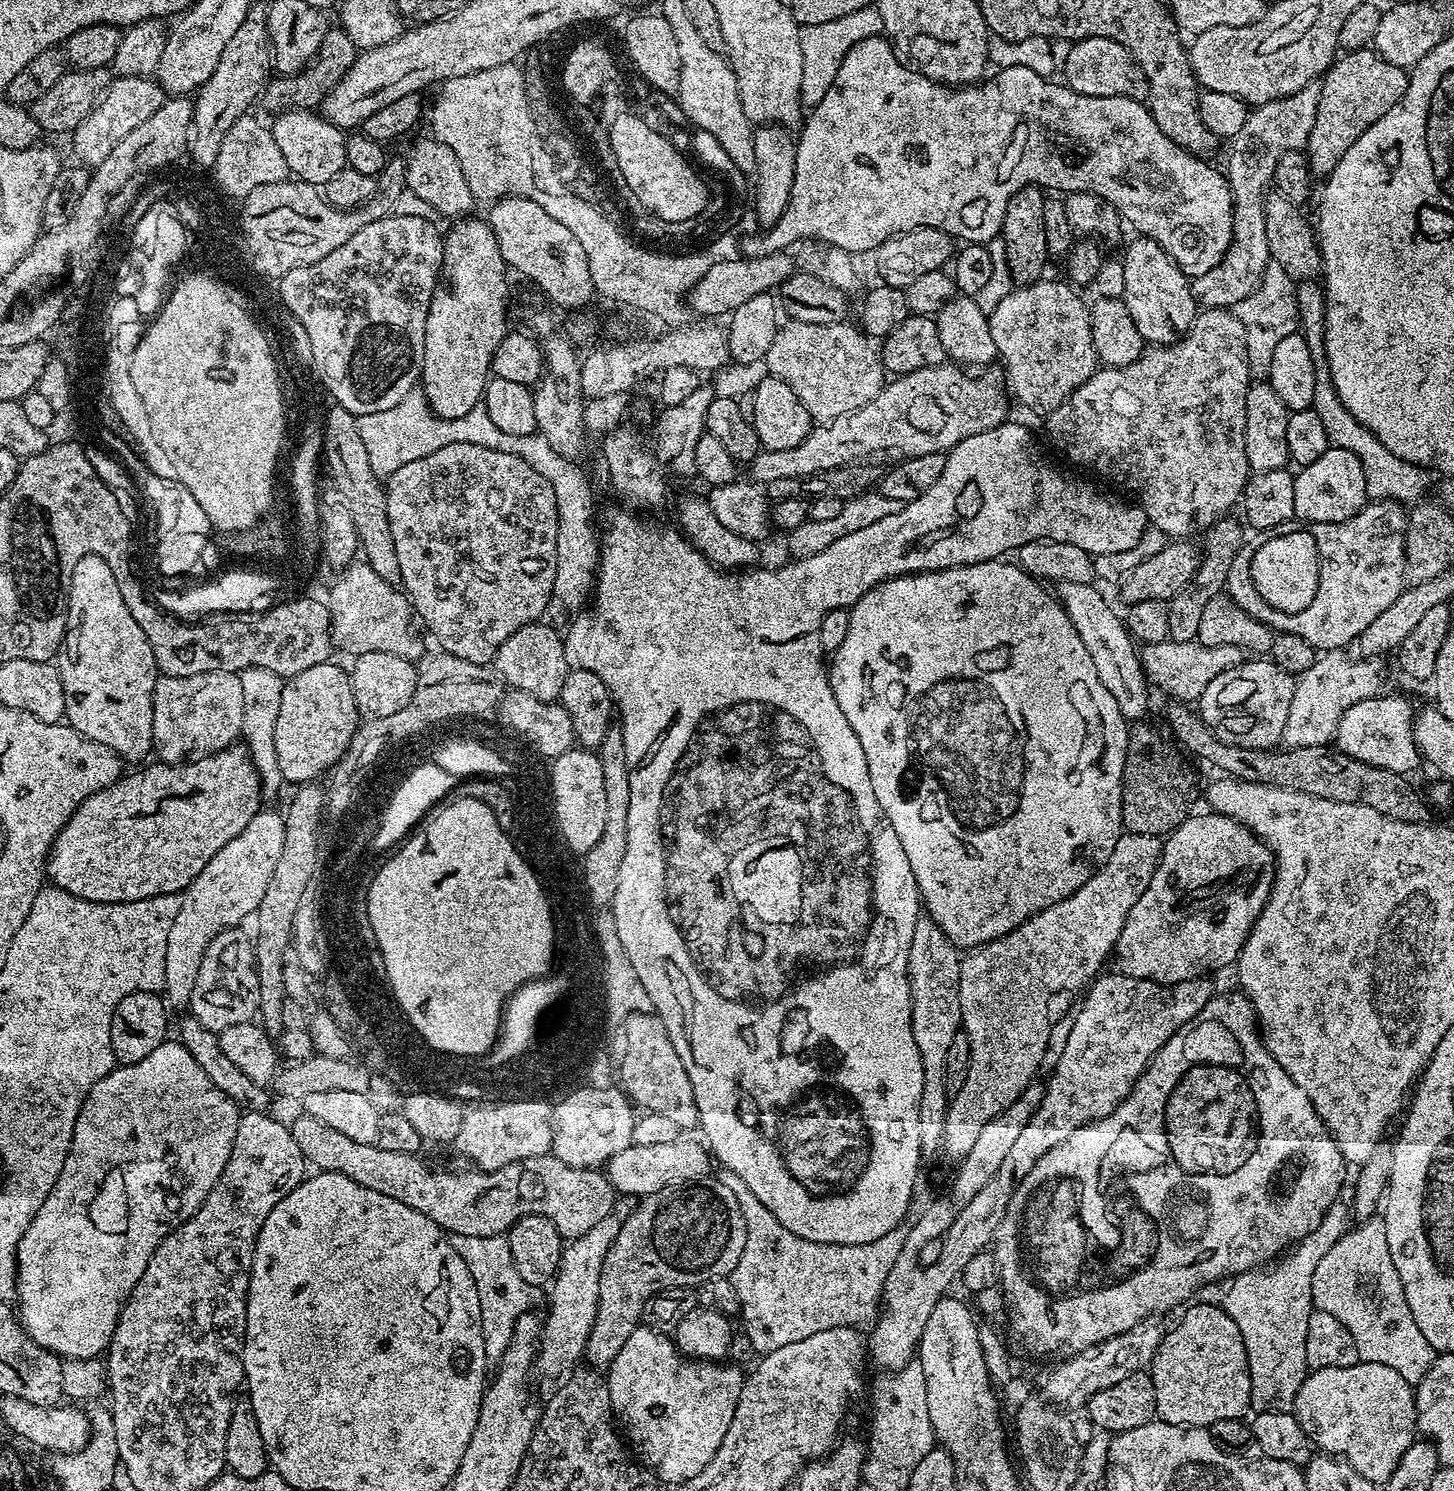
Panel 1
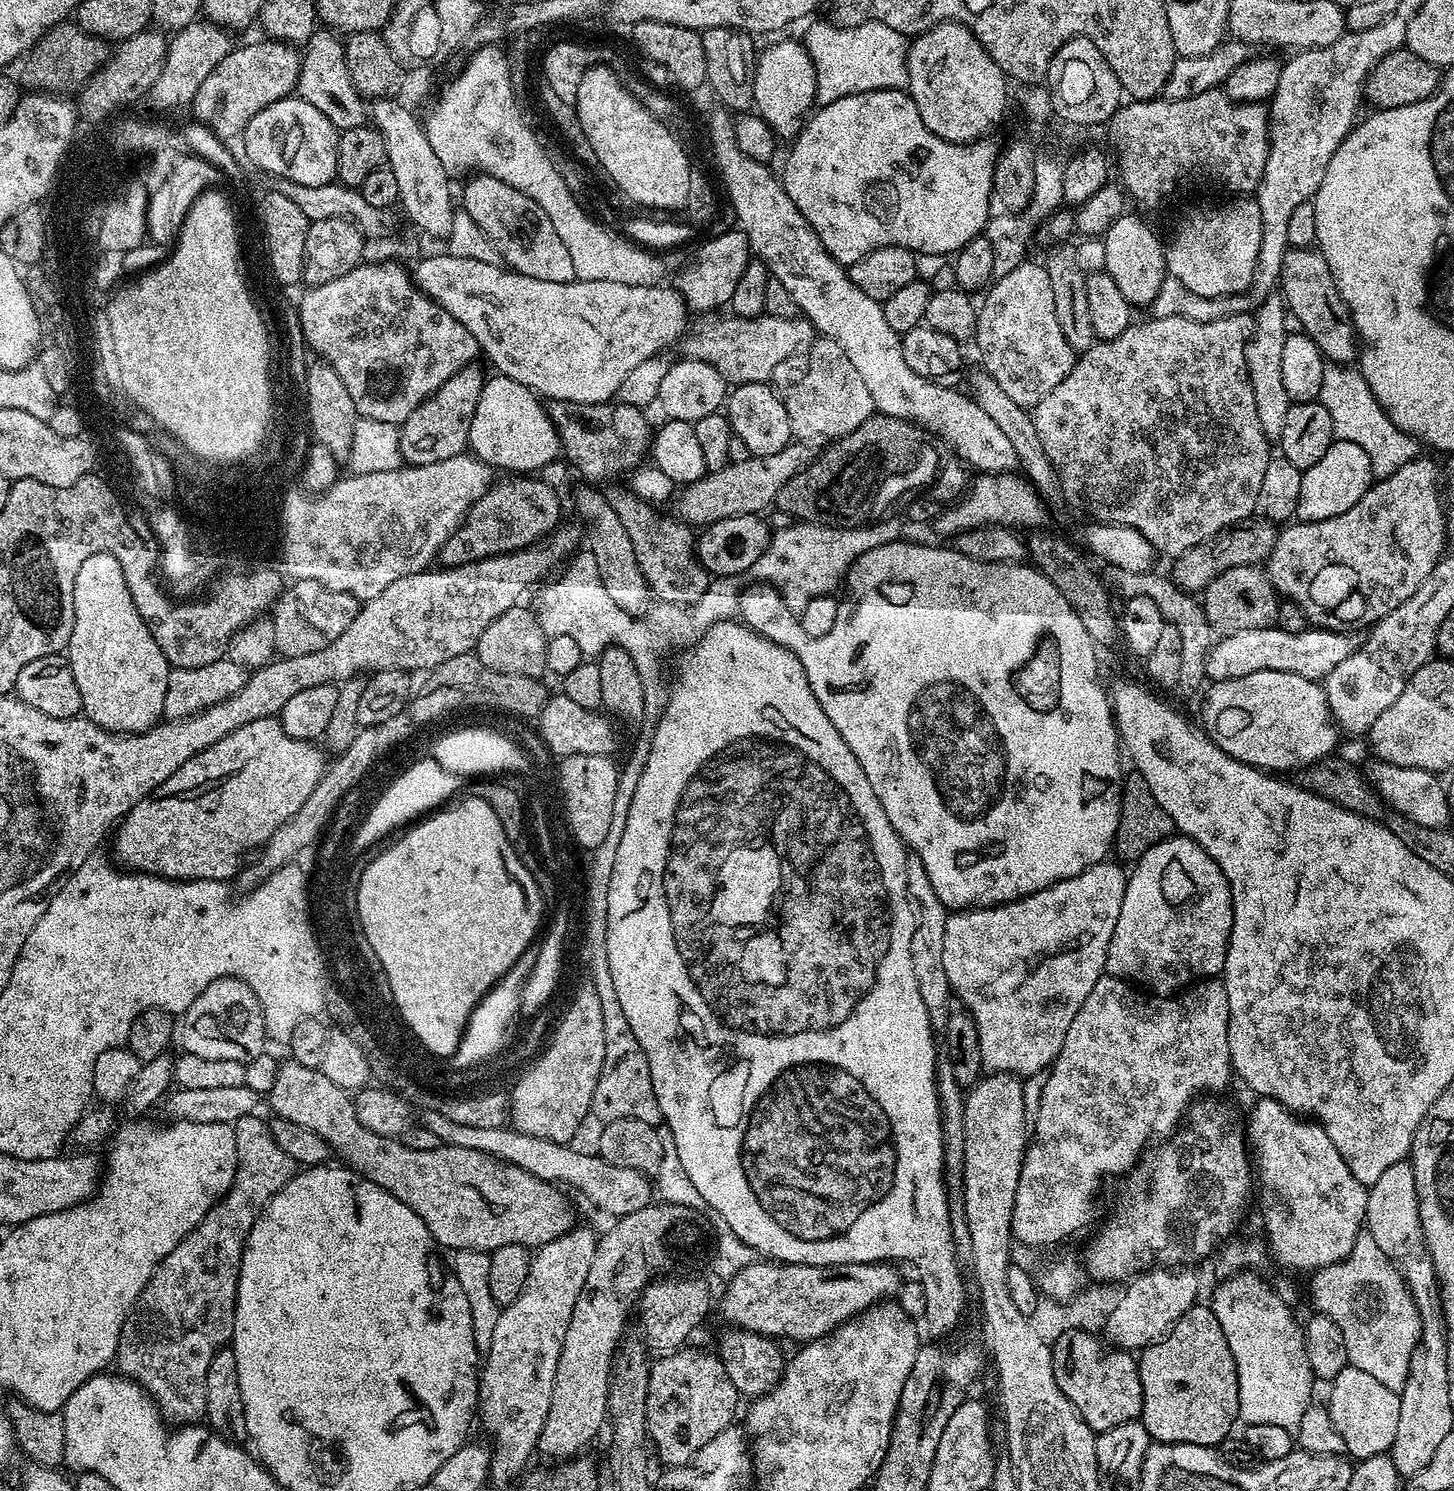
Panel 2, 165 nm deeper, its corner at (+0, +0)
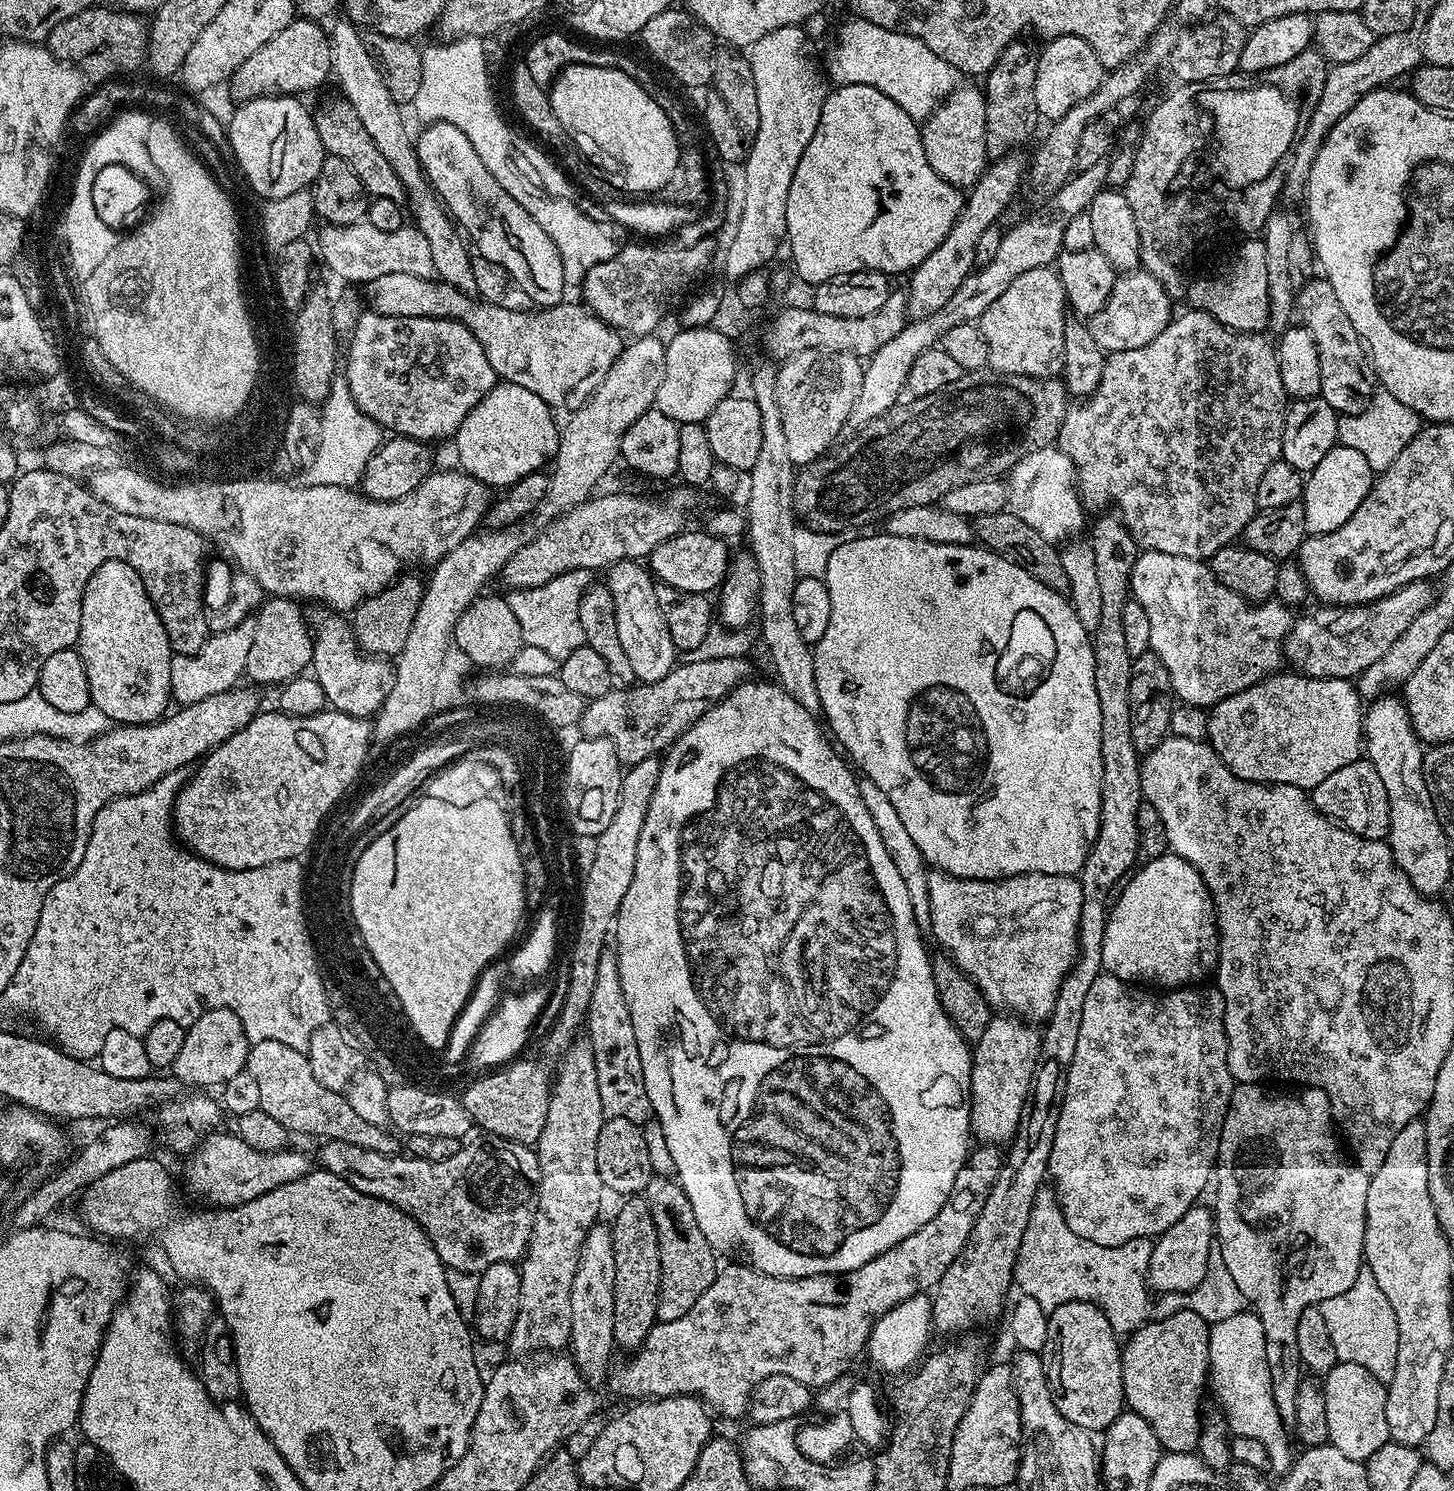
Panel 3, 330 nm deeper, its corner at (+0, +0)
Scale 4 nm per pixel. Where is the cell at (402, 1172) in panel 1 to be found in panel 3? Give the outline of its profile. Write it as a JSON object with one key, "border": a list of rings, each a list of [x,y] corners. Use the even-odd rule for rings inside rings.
{"border":[[[257,1040],[249,1047],[246,1071],[258,1086],[259,1108],[270,1114],[270,1118],[282,1122],[282,1126],[290,1134],[301,1132],[304,1136],[350,1142],[387,1156],[397,1155],[401,1151],[401,1141],[399,1144],[391,1131],[360,1118],[350,1106],[344,1092],[326,1090],[326,1086],[322,1086],[322,1082],[314,1078],[314,1070],[310,1070],[310,1062],[305,1053],[290,1050],[290,1046],[282,1046],[282,1042]]]}

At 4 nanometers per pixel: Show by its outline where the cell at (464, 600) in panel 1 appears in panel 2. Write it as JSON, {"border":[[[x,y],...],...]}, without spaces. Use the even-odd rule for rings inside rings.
{"border":[[[516,474],[504,479],[508,480],[497,479],[488,492],[478,498],[463,525],[441,546],[438,553],[441,565],[469,564],[471,560],[530,548],[556,531],[561,523],[557,489],[532,474]]]}

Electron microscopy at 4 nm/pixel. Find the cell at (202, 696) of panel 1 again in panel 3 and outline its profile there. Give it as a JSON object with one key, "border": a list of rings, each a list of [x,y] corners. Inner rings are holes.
{"border":[[[249,618],[225,627],[225,632],[209,635],[208,641],[189,656],[173,655],[170,662],[170,690],[172,700],[183,706],[202,702],[202,698],[214,698],[214,694],[230,692],[241,683],[246,672],[246,658],[250,654],[250,645],[254,643],[255,619]]]}

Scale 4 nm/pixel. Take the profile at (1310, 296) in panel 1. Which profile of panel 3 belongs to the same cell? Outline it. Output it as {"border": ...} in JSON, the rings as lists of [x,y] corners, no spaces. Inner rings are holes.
{"border":[[[1377,390],[1372,393],[1367,406],[1358,414],[1339,417],[1336,439],[1343,447],[1358,450],[1358,454],[1362,454],[1366,462],[1370,462],[1373,473],[1379,474],[1390,467],[1394,458],[1398,458],[1398,454],[1406,450],[1406,446],[1410,446],[1410,442],[1418,435],[1421,427],[1422,418],[1417,412],[1410,410],[1410,406],[1398,402],[1394,394]]]}

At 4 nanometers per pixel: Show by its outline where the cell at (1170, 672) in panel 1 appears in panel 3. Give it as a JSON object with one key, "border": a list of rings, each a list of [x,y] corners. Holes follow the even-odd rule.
{"border":[[[1415,580],[1396,592],[1375,600],[1373,604],[1355,606],[1320,606],[1309,616],[1293,619],[1292,628],[1282,645],[1282,656],[1297,673],[1314,678],[1338,678],[1352,680],[1365,672],[1426,610],[1432,605],[1434,588],[1428,580]]]}

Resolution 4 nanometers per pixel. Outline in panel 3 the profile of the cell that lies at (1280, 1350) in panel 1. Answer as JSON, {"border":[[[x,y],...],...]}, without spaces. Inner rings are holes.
{"border":[[[1245,1310],[1234,1314],[1234,1318],[1226,1318],[1211,1325],[1208,1333],[1210,1388],[1211,1391],[1212,1388],[1216,1391],[1216,1396],[1224,1407],[1222,1415],[1228,1423],[1229,1433],[1242,1438],[1258,1438],[1258,1442],[1266,1446],[1271,1471],[1274,1470],[1277,1474],[1287,1472],[1294,1459],[1293,1441],[1289,1429],[1288,1432],[1284,1429],[1287,1428],[1286,1422],[1278,1414],[1278,1406],[1274,1402],[1270,1366],[1266,1366],[1266,1334],[1262,1334],[1262,1322],[1255,1312]]]}

